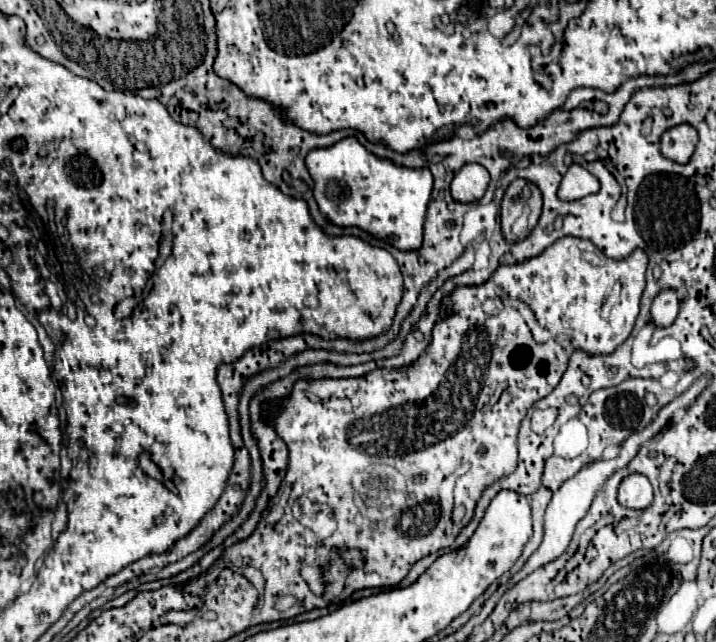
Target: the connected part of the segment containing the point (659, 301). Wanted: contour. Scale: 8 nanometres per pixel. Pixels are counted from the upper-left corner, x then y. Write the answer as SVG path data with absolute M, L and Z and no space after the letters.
M660 292L654 302L652 302L652 308L650 308L650 314L652 314L652 322L660 328L666 328L670 326L674 320L676 320L676 314L678 314L678 308L680 308L680 302L676 298L676 292Z

